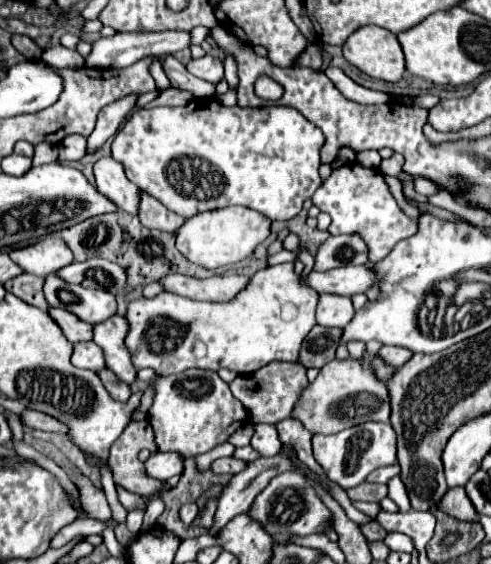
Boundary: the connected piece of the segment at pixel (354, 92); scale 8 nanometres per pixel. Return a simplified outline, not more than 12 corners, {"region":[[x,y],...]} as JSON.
{"region":[[339,67],[325,75],[351,101],[379,105],[389,101],[383,91],[357,85]]}

